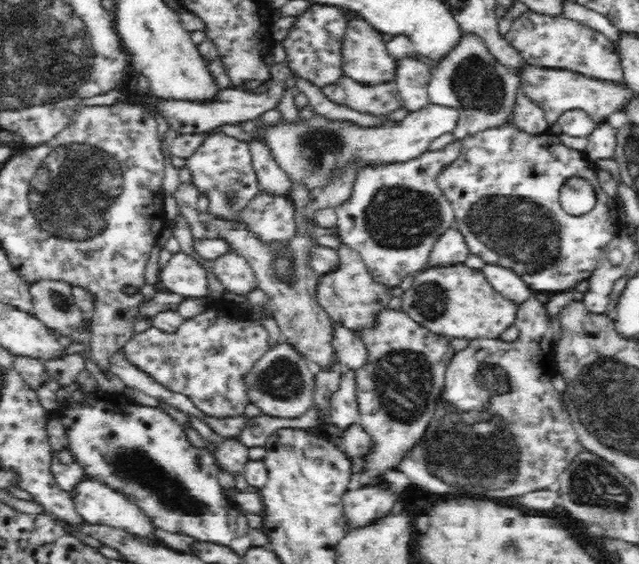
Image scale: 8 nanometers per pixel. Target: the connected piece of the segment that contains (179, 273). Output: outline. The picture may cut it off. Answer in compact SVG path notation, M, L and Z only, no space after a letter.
M180 251L174 253L167 266L160 270L165 290L177 292L189 298L213 296L207 282L207 271L192 256Z

